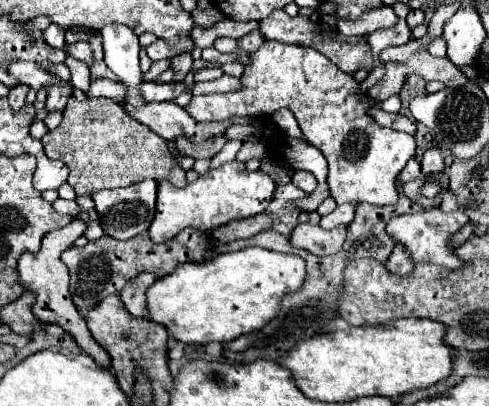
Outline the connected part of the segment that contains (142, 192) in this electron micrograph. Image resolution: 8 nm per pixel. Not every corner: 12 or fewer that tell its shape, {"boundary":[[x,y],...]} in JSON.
{"boundary":[[153,179],[91,195],[103,231],[127,241],[155,215]]}

